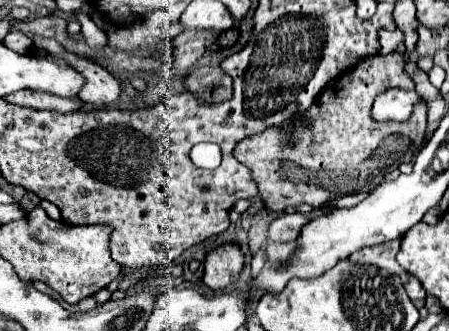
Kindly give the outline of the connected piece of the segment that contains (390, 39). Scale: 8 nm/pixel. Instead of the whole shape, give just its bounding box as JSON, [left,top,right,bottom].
[380,28,404,54]

